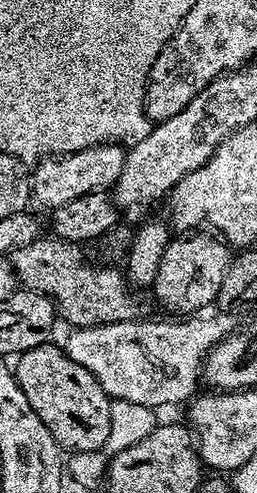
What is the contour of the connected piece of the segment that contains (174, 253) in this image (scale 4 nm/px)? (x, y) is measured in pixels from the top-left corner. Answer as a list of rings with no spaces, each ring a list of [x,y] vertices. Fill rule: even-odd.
[[[212,237],[205,241],[169,240],[158,265],[157,277],[150,288],[151,295],[156,296],[157,303],[168,312],[165,314],[196,315],[215,302],[218,287],[228,270],[230,249],[223,240]]]

